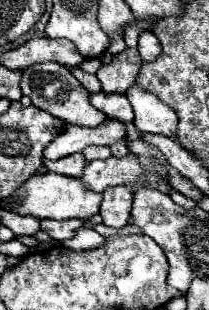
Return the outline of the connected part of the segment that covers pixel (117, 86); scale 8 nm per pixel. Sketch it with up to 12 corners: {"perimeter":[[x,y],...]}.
{"perimeter":[[135,48],[113,56],[97,70],[105,94],[135,82],[141,56]]}

